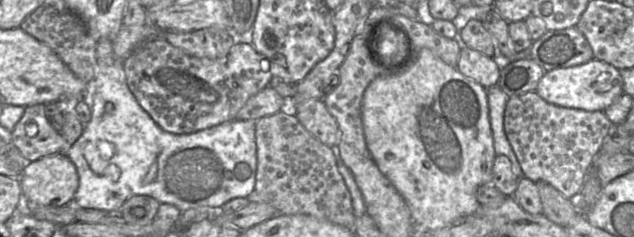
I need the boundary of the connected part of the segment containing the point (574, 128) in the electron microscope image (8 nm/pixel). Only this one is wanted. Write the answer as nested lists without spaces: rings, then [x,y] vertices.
[[[536,91],[510,97],[504,113],[504,131],[523,175],[534,182],[549,183],[573,201],[612,125],[603,111],[556,106],[543,100]]]

